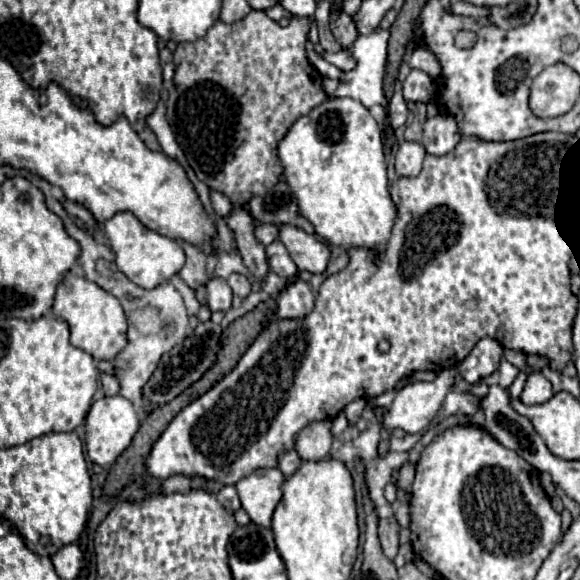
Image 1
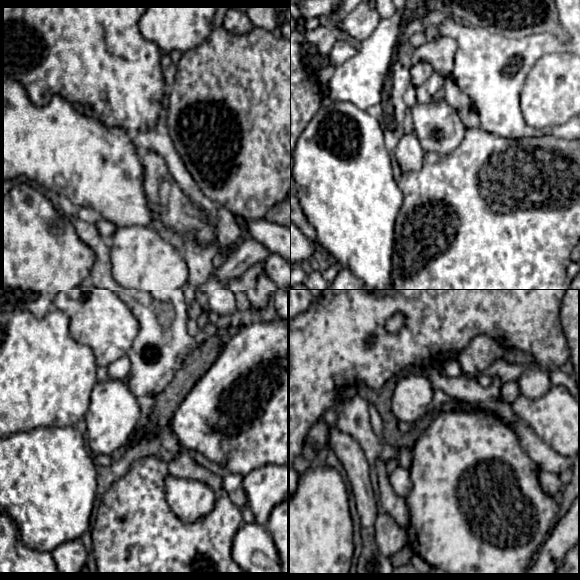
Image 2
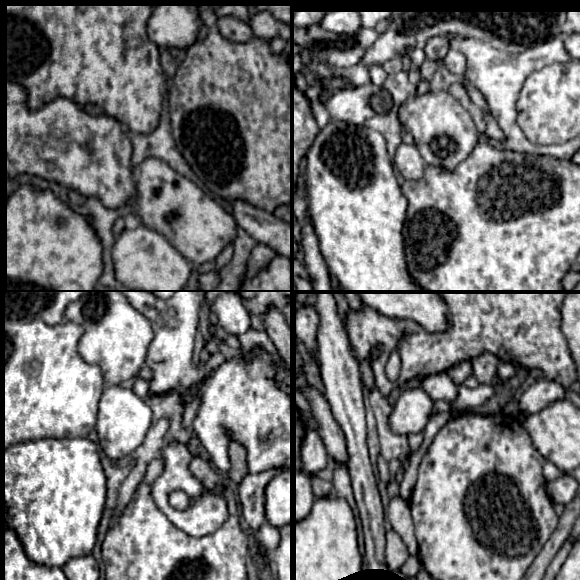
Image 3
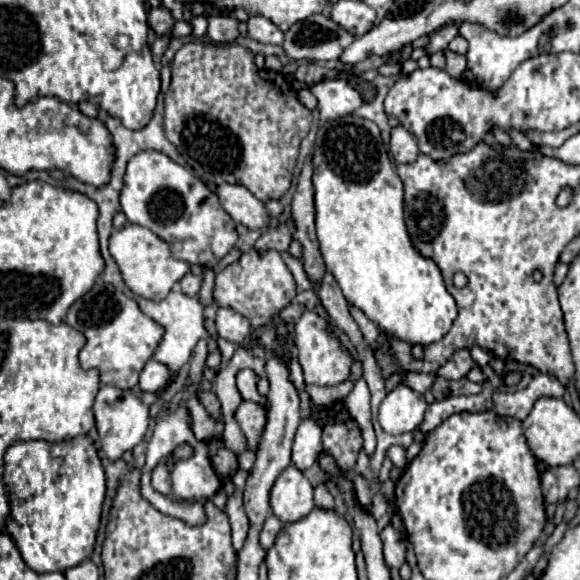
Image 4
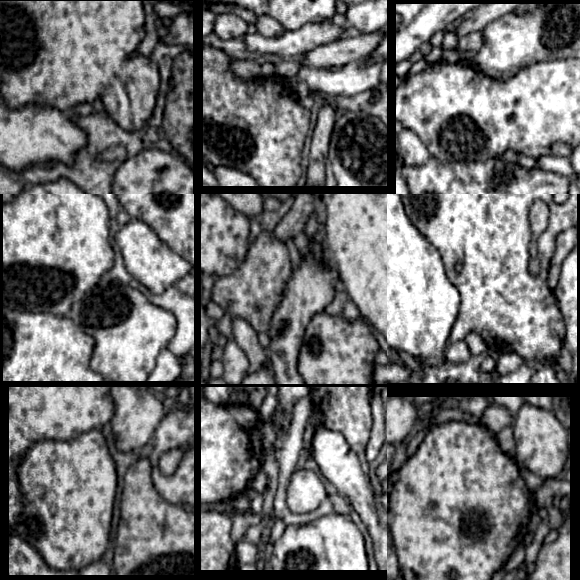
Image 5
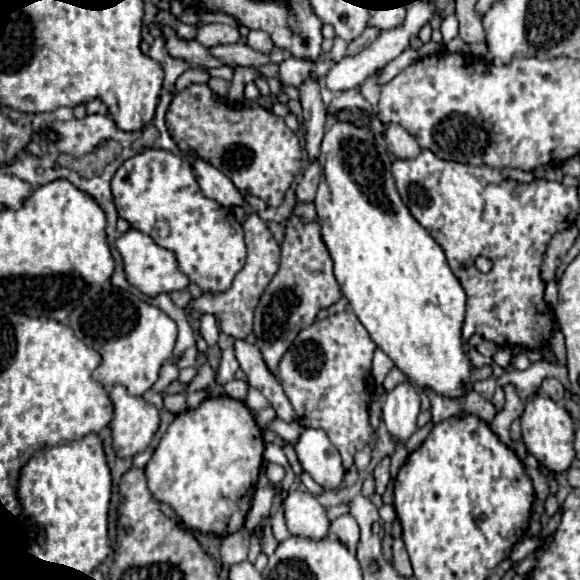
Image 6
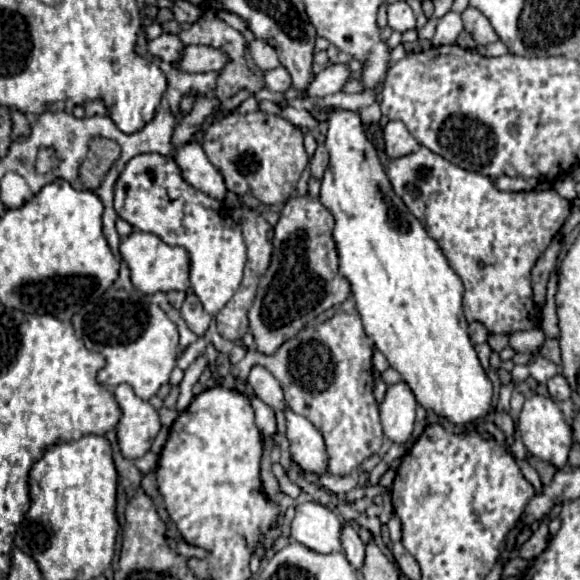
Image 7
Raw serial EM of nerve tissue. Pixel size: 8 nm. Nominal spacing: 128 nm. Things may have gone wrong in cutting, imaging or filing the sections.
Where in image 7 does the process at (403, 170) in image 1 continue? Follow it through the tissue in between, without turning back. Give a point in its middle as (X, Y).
(399, 141)

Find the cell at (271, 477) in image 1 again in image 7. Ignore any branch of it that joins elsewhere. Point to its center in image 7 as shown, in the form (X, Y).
(317, 528)

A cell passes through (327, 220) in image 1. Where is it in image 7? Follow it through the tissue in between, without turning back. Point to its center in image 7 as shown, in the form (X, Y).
(411, 302)

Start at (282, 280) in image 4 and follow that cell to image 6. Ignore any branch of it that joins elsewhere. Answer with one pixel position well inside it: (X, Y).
(236, 309)

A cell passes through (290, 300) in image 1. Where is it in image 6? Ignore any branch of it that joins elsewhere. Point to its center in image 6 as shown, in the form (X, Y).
(328, 373)

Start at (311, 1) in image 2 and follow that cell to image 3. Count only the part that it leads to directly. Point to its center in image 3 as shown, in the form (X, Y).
(345, 20)

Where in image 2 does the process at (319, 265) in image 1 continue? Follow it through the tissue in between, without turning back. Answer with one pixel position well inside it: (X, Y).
(281, 241)

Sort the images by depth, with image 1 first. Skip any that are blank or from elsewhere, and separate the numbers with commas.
1, 2, 3, 4, 5, 6, 7

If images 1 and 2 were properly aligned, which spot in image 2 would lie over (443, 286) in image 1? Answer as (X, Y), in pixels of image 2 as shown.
(444, 284)

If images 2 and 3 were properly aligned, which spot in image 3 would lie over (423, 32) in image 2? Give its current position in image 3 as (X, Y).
(426, 45)

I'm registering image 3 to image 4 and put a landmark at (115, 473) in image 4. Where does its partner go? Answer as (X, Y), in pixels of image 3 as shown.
(119, 474)

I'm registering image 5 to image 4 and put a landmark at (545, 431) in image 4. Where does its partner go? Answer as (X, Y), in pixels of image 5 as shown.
(534, 441)

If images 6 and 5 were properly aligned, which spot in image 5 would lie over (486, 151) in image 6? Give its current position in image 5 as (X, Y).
(495, 155)

